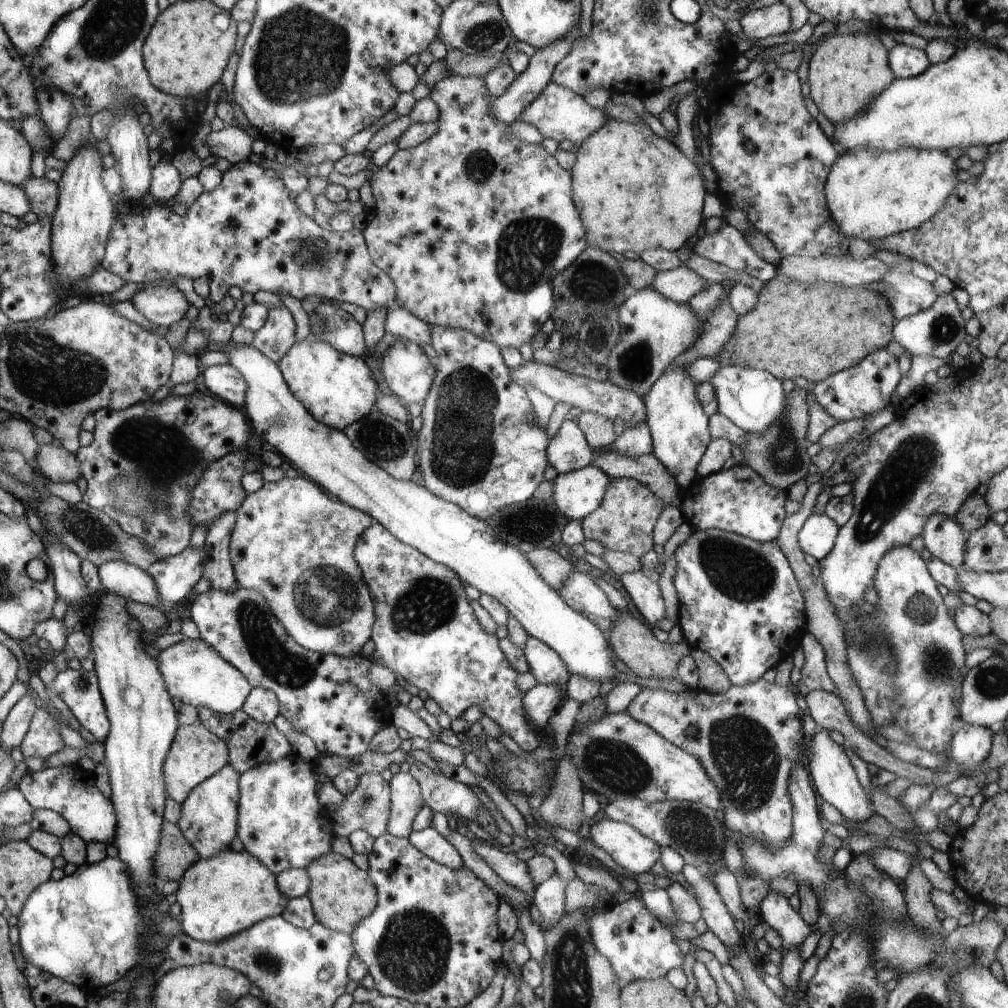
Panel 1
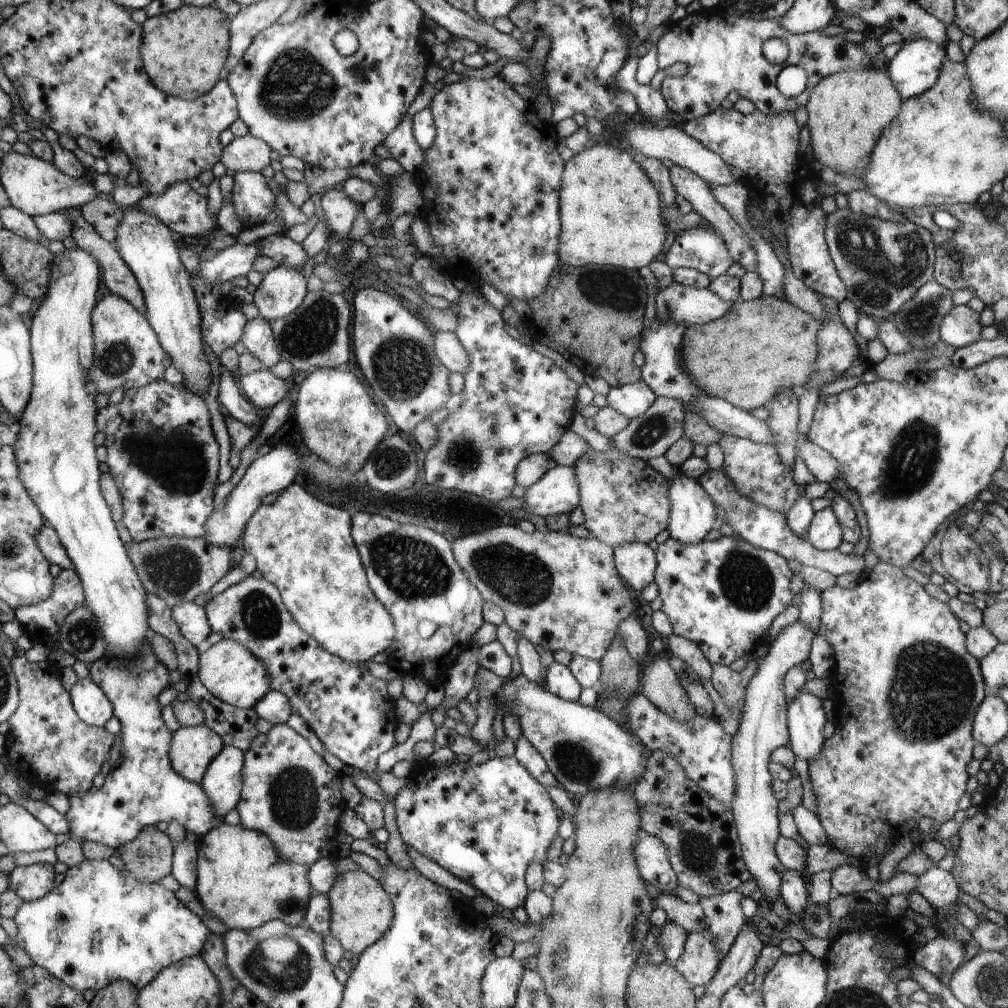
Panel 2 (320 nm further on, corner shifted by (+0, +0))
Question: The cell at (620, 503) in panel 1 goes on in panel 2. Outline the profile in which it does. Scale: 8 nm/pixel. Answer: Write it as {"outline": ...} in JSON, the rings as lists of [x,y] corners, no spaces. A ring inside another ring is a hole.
{"outline":[[[591,447],[573,466],[579,478],[584,527],[591,537],[618,548],[626,544],[648,545],[667,530],[670,500],[668,479],[652,469],[646,462],[622,454],[618,450],[597,452]]]}

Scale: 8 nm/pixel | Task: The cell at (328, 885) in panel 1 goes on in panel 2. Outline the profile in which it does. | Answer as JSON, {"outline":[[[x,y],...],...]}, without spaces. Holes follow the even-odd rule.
{"outline":[[[345,864],[339,870],[333,891],[329,891],[327,896],[332,909],[330,931],[327,934],[338,940],[343,950],[354,955],[362,955],[366,948],[381,940],[393,924],[393,902],[388,890],[376,877],[350,864]]]}

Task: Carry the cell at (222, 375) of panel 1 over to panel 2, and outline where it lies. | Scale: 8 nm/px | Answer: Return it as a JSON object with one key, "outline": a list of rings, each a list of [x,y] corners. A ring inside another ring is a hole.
{"outline":[[[270,370],[237,375],[242,395],[258,410],[273,409],[288,394],[296,391],[294,379],[282,380]]]}

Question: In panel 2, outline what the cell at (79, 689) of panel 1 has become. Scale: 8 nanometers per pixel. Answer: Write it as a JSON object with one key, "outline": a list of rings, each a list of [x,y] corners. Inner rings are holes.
{"outline":[[[89,677],[78,680],[70,690],[77,716],[88,725],[105,727],[114,717],[113,702],[106,697],[104,690]]]}

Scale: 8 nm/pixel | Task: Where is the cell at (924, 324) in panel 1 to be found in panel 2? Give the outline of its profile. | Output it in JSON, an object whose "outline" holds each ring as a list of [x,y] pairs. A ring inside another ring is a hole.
{"outline":[[[967,305],[955,306],[942,318],[938,326],[939,340],[956,349],[978,342],[980,332],[983,330],[980,317]]]}

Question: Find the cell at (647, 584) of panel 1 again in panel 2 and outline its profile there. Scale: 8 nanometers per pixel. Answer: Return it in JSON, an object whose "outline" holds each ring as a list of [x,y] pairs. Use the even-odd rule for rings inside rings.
{"outline":[[[638,543],[638,544],[626,544],[626,546],[618,546],[613,548],[613,552],[616,556],[616,566],[618,573],[621,574],[622,580],[634,588],[636,592],[642,593],[642,590],[650,583],[654,582],[655,571],[657,568],[657,558],[654,550],[650,546]]]}

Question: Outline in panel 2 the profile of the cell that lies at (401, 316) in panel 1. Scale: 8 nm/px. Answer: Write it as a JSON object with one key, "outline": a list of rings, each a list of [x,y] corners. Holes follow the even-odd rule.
{"outline":[[[435,329],[434,353],[449,372],[458,372],[462,376],[466,374],[465,369],[470,366],[468,352],[454,333]]]}

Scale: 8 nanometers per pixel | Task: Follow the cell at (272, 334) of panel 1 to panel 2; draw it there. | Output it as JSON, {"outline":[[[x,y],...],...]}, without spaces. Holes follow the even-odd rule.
{"outline":[[[289,265],[276,266],[270,272],[266,272],[262,284],[257,288],[256,293],[253,294],[253,304],[256,305],[260,312],[259,317],[268,322],[285,319],[286,316],[297,311],[305,301],[304,296],[309,294],[308,288],[306,288],[306,276]]]}

